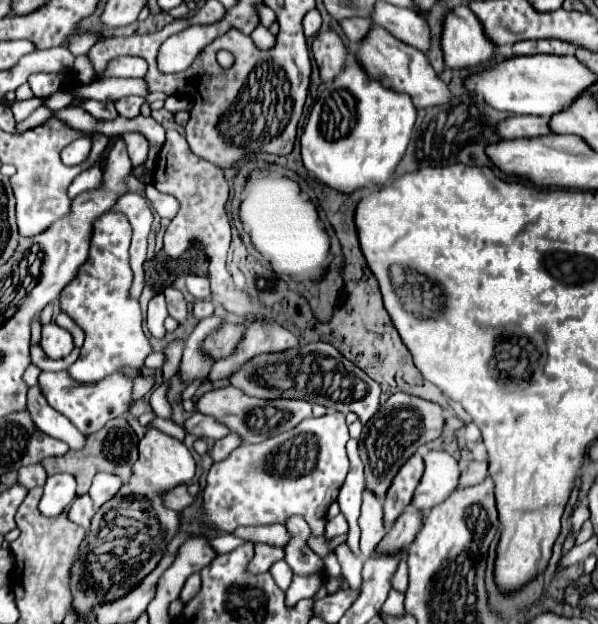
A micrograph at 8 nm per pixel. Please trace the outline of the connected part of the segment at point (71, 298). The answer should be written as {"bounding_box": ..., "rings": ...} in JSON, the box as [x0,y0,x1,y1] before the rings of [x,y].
{"bounding_box":[61,212,151,384],"rings":[[[115,212],[103,214],[93,226],[87,262],[61,292],[61,312],[69,314],[87,334],[79,360],[67,368],[67,374],[71,374],[75,382],[93,384],[121,366],[143,366],[143,360],[151,354],[151,344],[141,328],[139,302],[129,300],[129,286],[133,280],[127,258],[129,240],[131,226],[127,218]]]}

